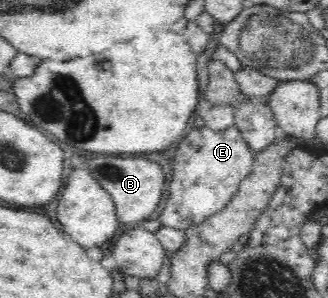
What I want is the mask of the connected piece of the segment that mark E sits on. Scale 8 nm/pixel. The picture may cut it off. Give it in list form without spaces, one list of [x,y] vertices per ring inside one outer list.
[[[231,125],[228,129],[214,131],[203,126],[193,127],[175,144],[176,157],[169,196],[159,220],[164,227],[184,230],[200,225],[229,204],[239,185],[253,168],[254,156],[250,146],[242,138],[242,132]]]

